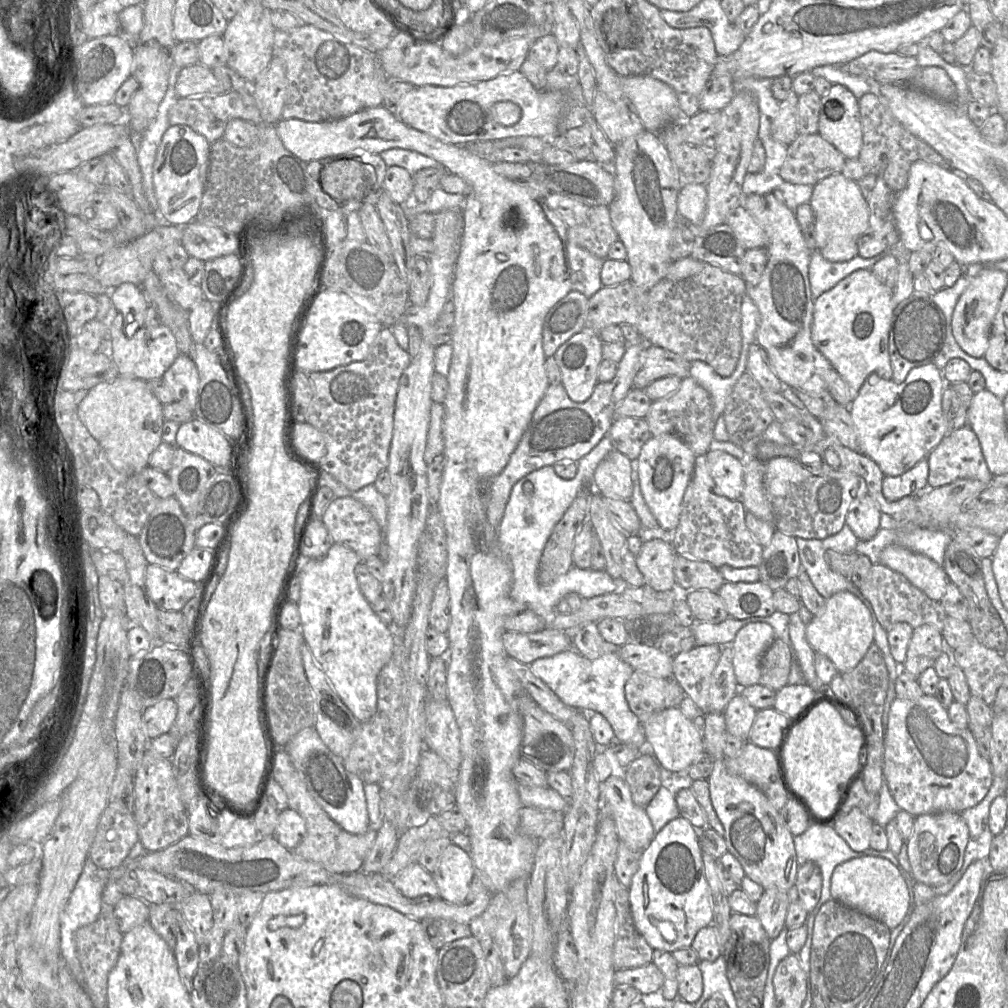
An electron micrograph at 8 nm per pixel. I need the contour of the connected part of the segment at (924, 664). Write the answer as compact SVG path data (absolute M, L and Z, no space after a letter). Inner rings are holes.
M922 625L914 628L903 664L914 677L918 677L926 669L933 667L945 651L946 643L941 631L932 625Z

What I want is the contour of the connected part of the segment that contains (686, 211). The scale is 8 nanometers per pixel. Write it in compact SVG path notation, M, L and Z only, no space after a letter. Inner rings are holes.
M683 184L677 199L677 212L680 218L695 225L704 215L707 191L702 184Z

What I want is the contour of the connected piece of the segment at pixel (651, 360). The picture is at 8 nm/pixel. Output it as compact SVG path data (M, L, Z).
M649 345L642 354L642 365L634 377L632 387L645 389L651 382L666 376L686 378L690 376L690 365L690 361L674 352Z

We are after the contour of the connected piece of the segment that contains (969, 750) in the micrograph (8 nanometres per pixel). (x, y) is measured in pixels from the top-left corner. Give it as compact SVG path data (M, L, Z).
M925 694L913 700L895 698L892 701L884 738L883 778L901 810L916 817L941 812L962 813L976 806L988 793L993 773L989 761L980 755L971 731L956 726L940 702Z

